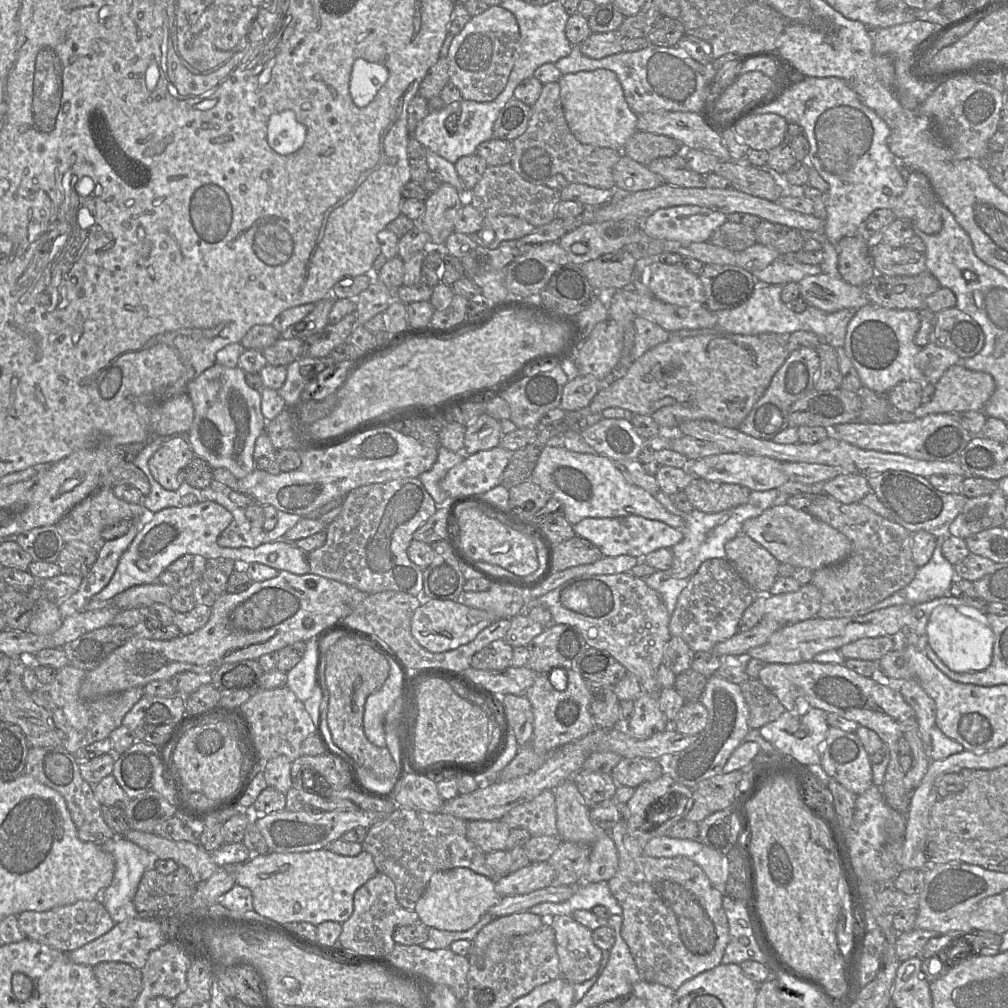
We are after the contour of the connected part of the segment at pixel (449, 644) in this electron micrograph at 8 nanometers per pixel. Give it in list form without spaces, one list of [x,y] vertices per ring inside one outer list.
[[[421,598],[421,606],[411,619],[411,634],[426,650],[441,653],[471,642],[484,628],[497,620],[484,610],[467,607],[456,601]]]

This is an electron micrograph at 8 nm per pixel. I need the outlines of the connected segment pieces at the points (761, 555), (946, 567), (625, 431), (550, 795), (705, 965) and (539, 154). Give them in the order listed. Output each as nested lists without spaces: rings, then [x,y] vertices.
[[[739,533],[725,544],[725,552],[729,563],[756,595],[770,595],[780,563],[769,551]]]
[[[949,525],[932,530],[937,539],[936,547],[929,562],[918,567],[914,579],[904,588],[883,601],[871,606],[869,612],[894,605],[916,606],[936,598],[950,595],[950,587],[956,577],[954,566],[943,556],[942,543],[950,536]]]
[[[605,419],[580,433],[597,454],[612,461],[638,460],[646,442],[627,419]]]
[[[546,789],[532,800],[514,807],[500,820],[510,829],[526,829],[531,836],[558,835],[554,789]]]
[[[619,821],[610,831],[618,853],[618,868],[608,881],[612,895],[622,908],[621,935],[644,979],[676,991],[698,974],[721,964],[729,943],[729,925],[722,905],[723,894],[708,879],[702,868],[685,856],[655,858],[645,854],[628,831],[628,821]]]
[[[558,82],[543,84],[536,103],[531,106],[531,116],[526,131],[513,141],[513,169],[526,181],[544,184],[553,175],[563,175],[569,183],[585,184],[600,189],[615,189],[612,174],[621,151],[583,144],[573,135],[566,121]]]

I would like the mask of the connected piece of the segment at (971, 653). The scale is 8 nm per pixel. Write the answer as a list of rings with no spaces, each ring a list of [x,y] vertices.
[[[941,605],[934,609],[927,623],[925,635],[935,654],[955,672],[981,671],[991,664],[994,645],[991,628],[963,615],[955,606]]]

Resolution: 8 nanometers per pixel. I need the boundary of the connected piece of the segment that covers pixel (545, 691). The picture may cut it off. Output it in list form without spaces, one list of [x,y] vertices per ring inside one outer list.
[[[573,668],[566,670],[567,687],[557,690],[550,682],[548,672],[537,674],[525,696],[531,703],[534,729],[530,746],[539,754],[548,754],[555,748],[581,738],[596,727],[589,710],[589,688],[584,678]]]

